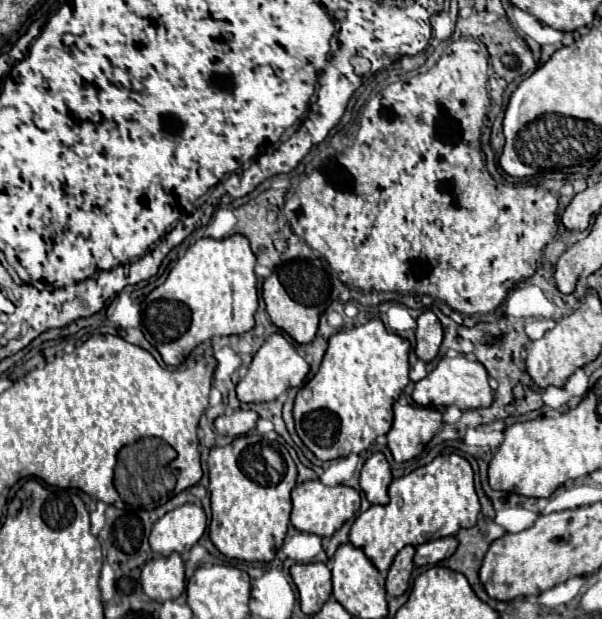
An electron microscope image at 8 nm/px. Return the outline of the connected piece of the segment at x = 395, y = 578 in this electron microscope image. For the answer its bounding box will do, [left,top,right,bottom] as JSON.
[387,545,415,595]

